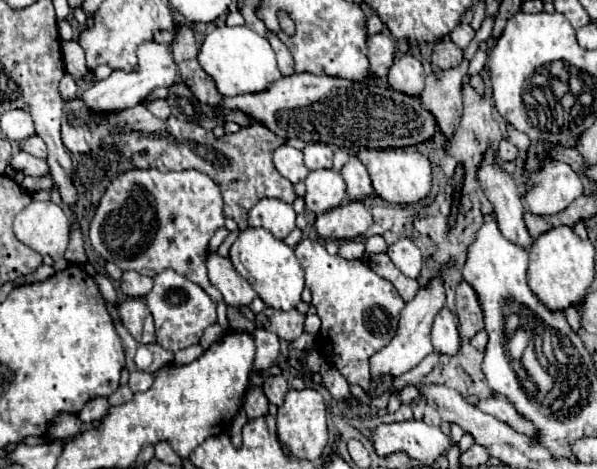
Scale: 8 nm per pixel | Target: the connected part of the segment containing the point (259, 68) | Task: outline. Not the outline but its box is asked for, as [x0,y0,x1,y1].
[199,27,283,95]

